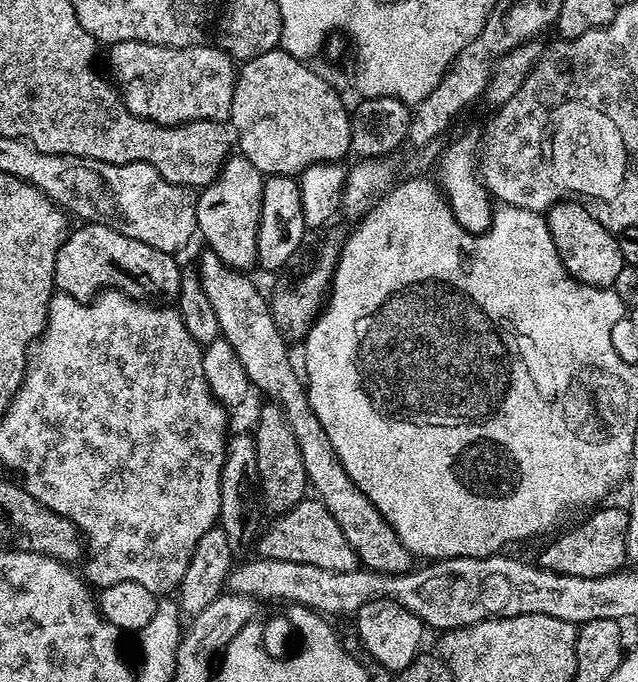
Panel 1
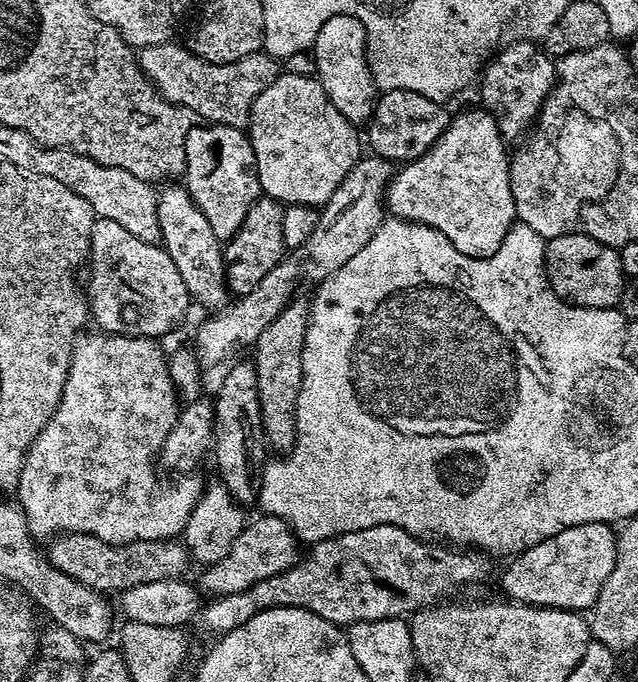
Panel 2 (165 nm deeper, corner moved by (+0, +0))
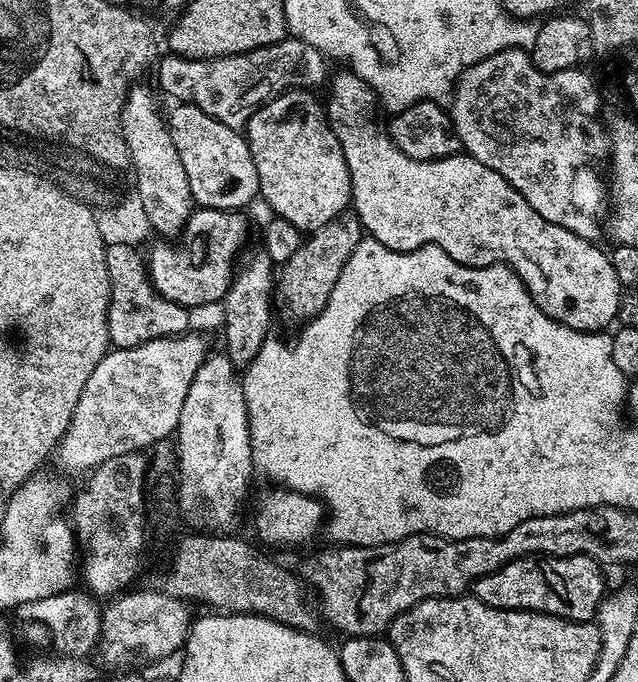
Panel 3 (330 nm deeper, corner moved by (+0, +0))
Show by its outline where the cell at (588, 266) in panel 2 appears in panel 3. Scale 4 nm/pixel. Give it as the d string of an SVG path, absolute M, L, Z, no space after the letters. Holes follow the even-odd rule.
M344 70L341 76L334 76L331 77L332 93L328 96L328 104L326 100L328 121L344 155L345 169L350 174L351 207L360 220L361 229L371 239L382 242L382 246L395 252L413 252L427 244L437 244L454 258L454 262L471 268L507 264L516 271L542 314L575 332L598 332L607 329L607 324L617 319L622 285L618 282L618 274L614 274L611 255L603 252L599 243L584 240L554 222L546 222L546 218L542 218L542 214L538 214L500 172L482 166L482 162L472 156L457 154L441 160L415 160L402 154L382 120L380 124L376 117L378 101L372 88L348 70Z

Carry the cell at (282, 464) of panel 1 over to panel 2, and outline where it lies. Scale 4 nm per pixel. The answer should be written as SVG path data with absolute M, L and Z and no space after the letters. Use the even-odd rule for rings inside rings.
M294 298L262 330L254 345L254 363L258 374L258 398L262 410L264 439L269 449L277 448L277 453L287 454L296 445L296 403L302 386L302 354L308 329L309 301Z

